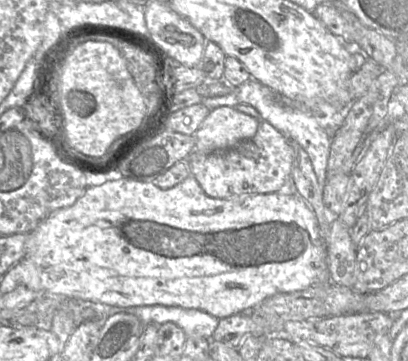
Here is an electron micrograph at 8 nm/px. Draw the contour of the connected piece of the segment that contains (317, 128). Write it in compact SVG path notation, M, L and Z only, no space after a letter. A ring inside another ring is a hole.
M252 78L240 86L233 88L233 90L227 95L203 98L201 103L204 104L209 110L213 110L221 106L236 107L239 104L247 104L254 107L264 121L270 123L288 140L292 143L297 143L307 152L317 180L321 186L324 186L327 179L327 165L332 137L331 131L327 130L313 116L313 114L306 114L302 111L284 106L277 101L277 94L275 94L270 88Z

